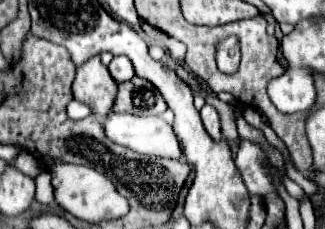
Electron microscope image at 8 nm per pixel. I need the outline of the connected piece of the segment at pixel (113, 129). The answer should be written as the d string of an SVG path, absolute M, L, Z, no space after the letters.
M112 112L106 122L104 130L112 142L128 146L144 156L158 156L158 158L174 158L182 160L182 144L172 130L170 124L156 116L132 116L132 114L116 114Z

